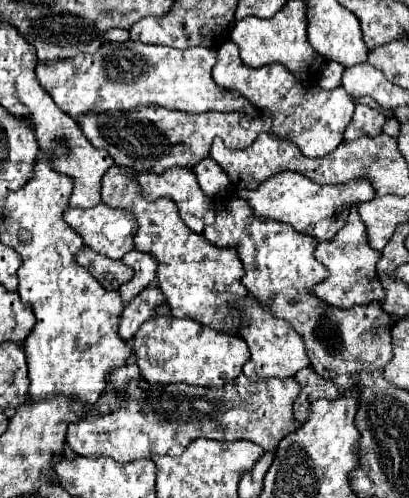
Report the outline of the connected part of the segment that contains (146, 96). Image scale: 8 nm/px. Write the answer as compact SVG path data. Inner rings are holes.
M135 41L103 43L93 55L39 63L35 73L41 87L75 121L79 115L105 111L131 111L141 105L159 105L173 111L245 111L255 113L247 101L231 91L223 91L211 77L215 51L203 47L175 49L165 45L145 45Z

